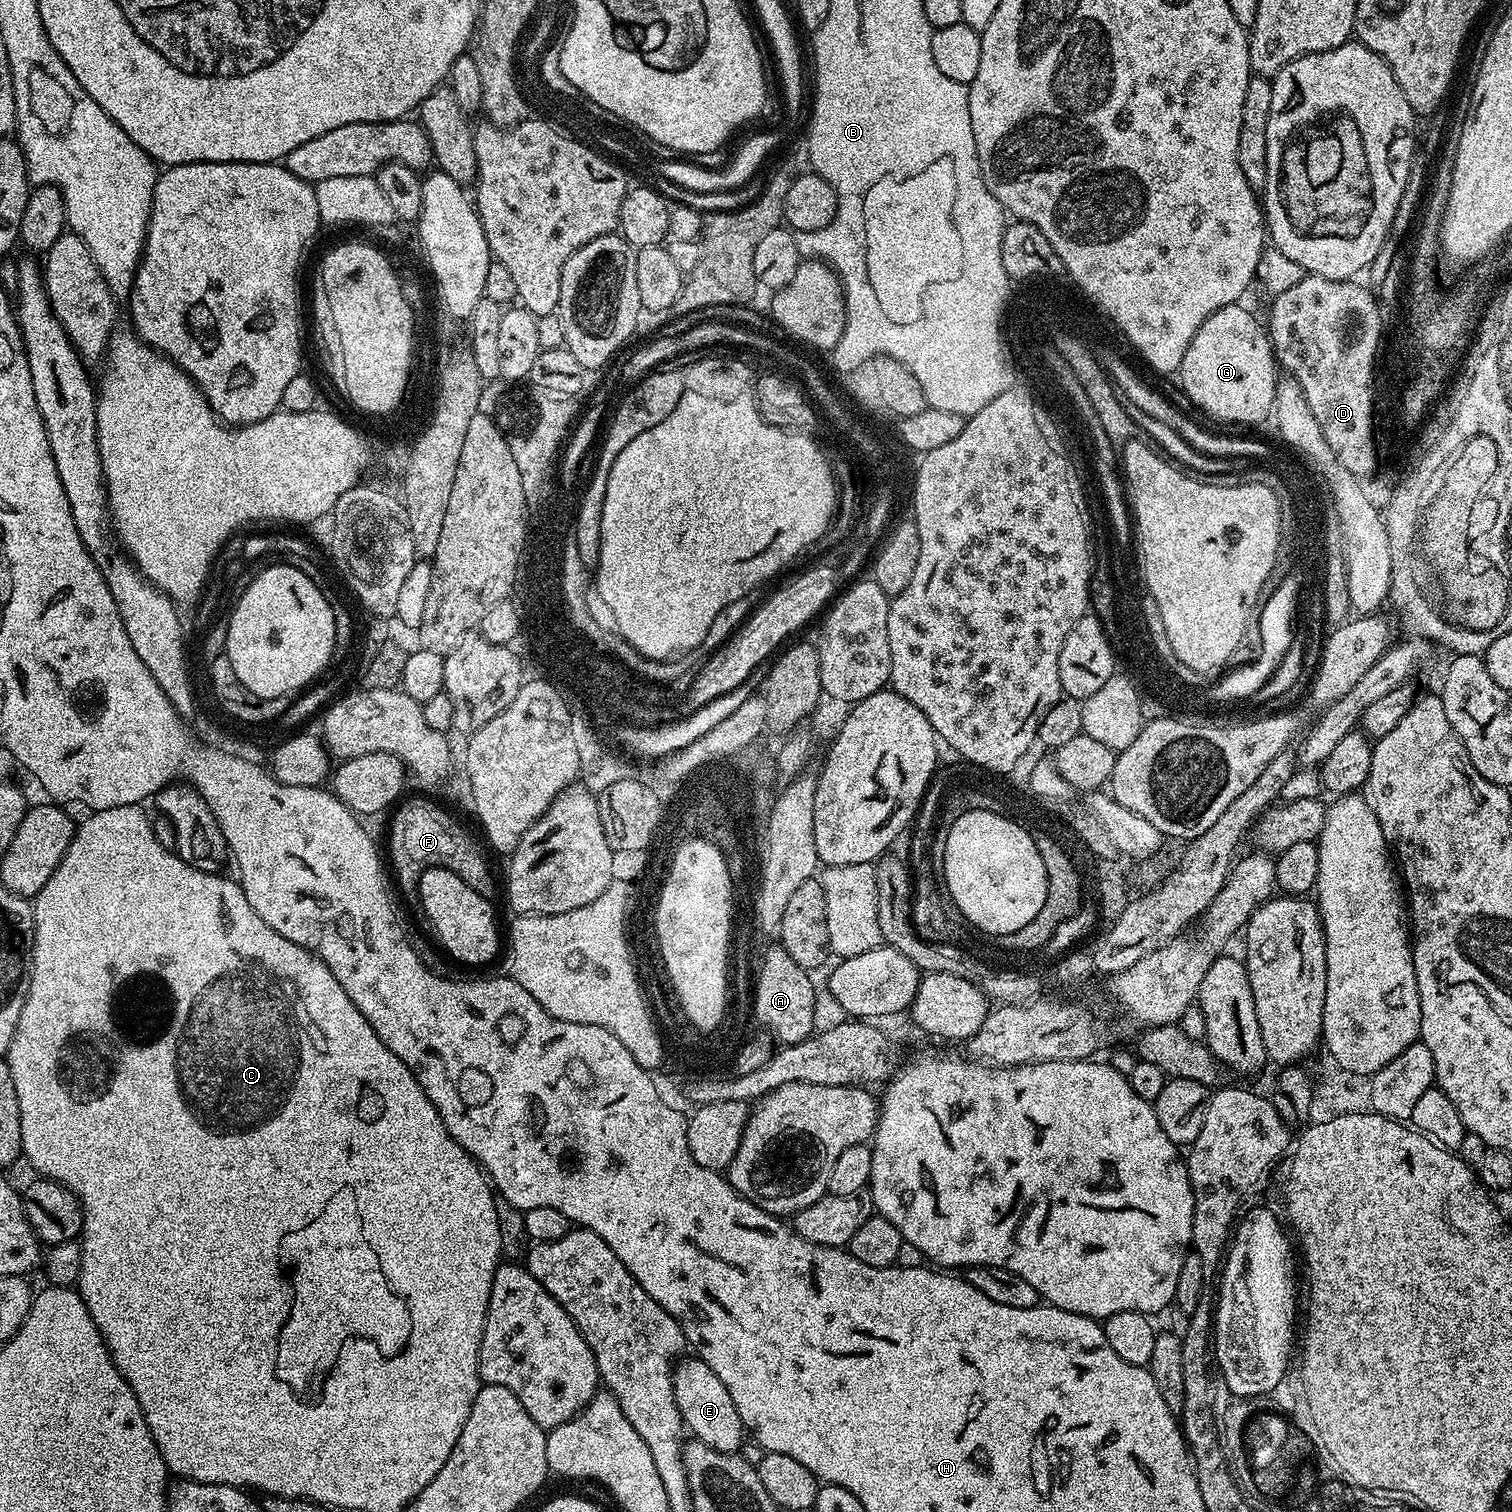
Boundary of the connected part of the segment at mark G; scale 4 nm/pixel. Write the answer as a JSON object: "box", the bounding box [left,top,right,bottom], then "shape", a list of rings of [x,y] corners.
{"box":[1178,302,1278,426],"shape":[[[1237,302],[1226,306],[1225,308],[1220,308],[1214,314],[1210,314],[1206,318],[1206,322],[1202,322],[1202,326],[1198,330],[1198,334],[1194,334],[1194,338],[1190,342],[1190,346],[1186,350],[1186,354],[1182,358],[1180,363],[1180,370],[1178,373],[1178,379],[1180,379],[1180,384],[1184,387],[1184,392],[1201,408],[1204,412],[1209,412],[1209,417],[1215,418],[1217,420],[1228,420],[1232,424],[1246,424],[1249,426],[1256,426],[1259,420],[1269,419],[1270,413],[1273,411],[1276,402],[1276,381],[1278,379],[1278,365],[1276,362],[1276,356],[1272,353],[1272,341],[1268,338],[1268,333],[1266,331],[1265,325],[1260,324],[1243,308],[1243,303]]]}

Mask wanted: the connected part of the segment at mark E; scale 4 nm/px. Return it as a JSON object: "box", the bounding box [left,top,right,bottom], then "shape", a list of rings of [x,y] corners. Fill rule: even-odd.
{"box":[672,1359,746,1453],"shape":[[[681,1359],[672,1370],[674,1396],[684,1418],[685,1429],[695,1439],[714,1450],[739,1453],[744,1440],[746,1441],[746,1429],[742,1418],[738,1418],[734,1398],[730,1398],[730,1393],[726,1391],[726,1386],[722,1386],[718,1374],[714,1374],[714,1370],[710,1370],[704,1360],[691,1359]]]}

